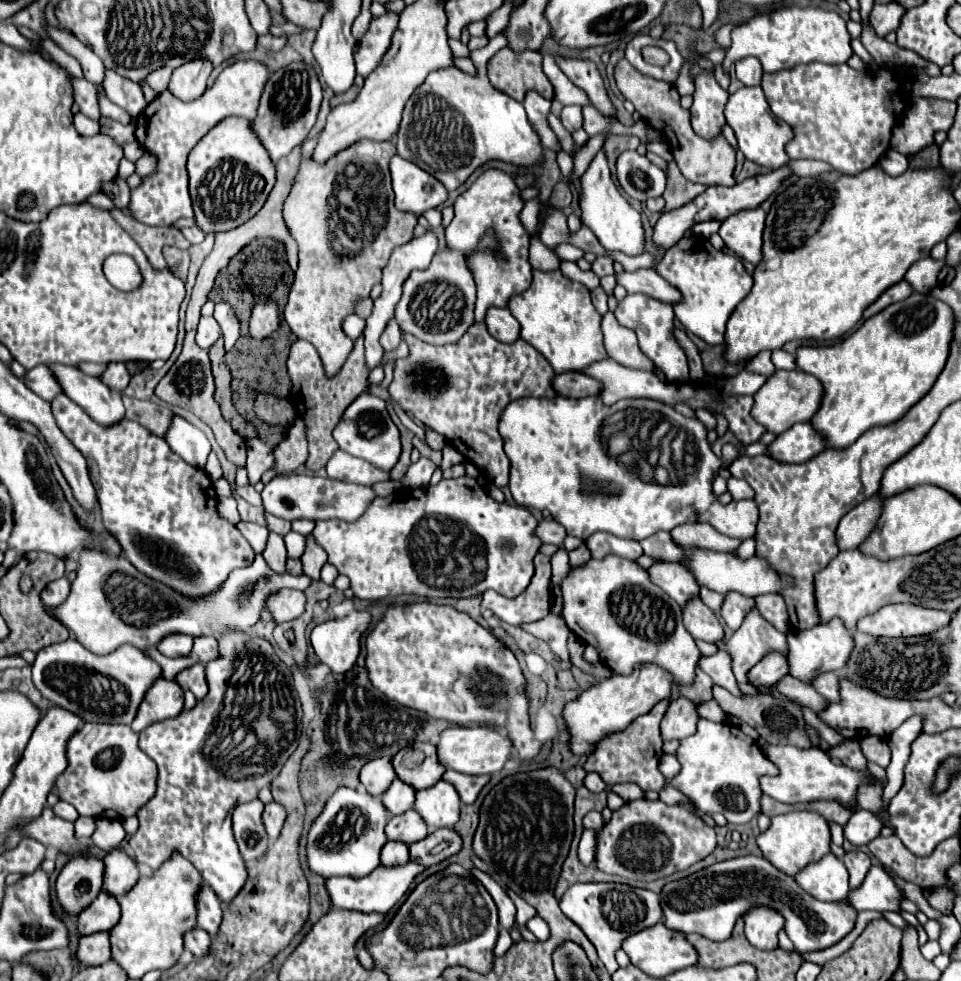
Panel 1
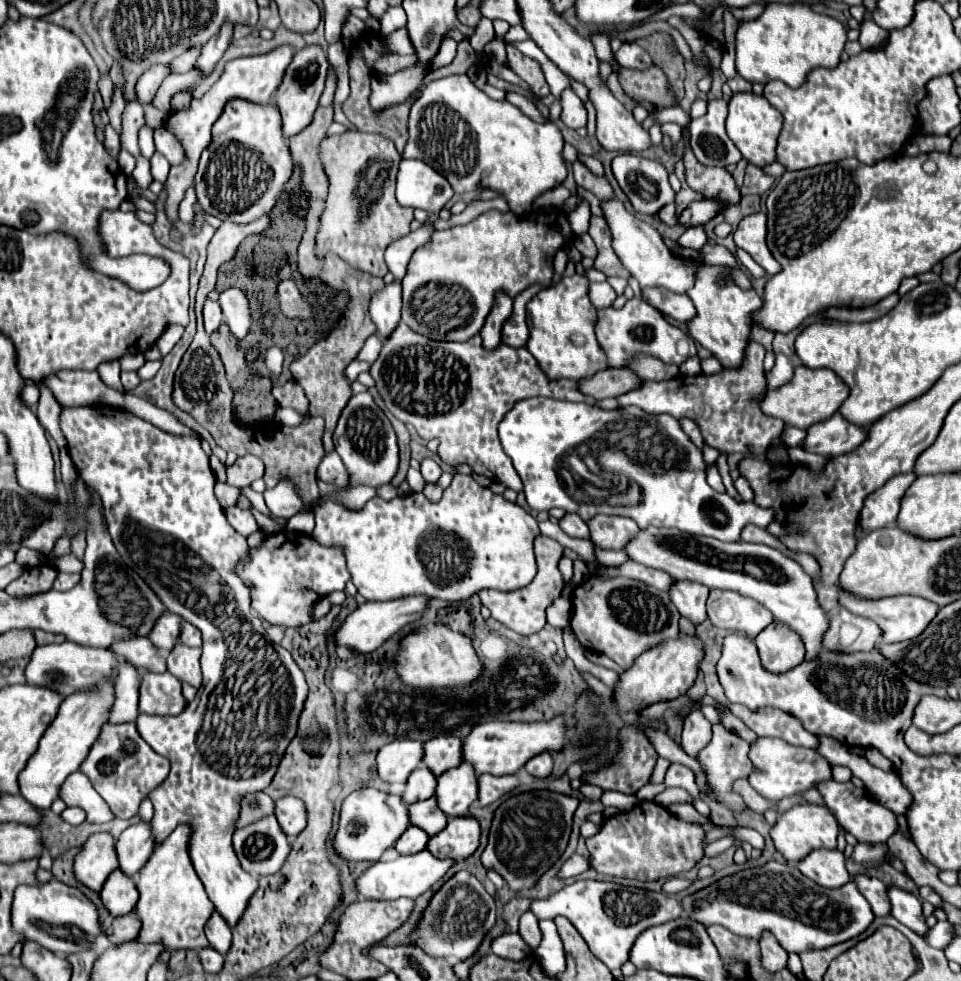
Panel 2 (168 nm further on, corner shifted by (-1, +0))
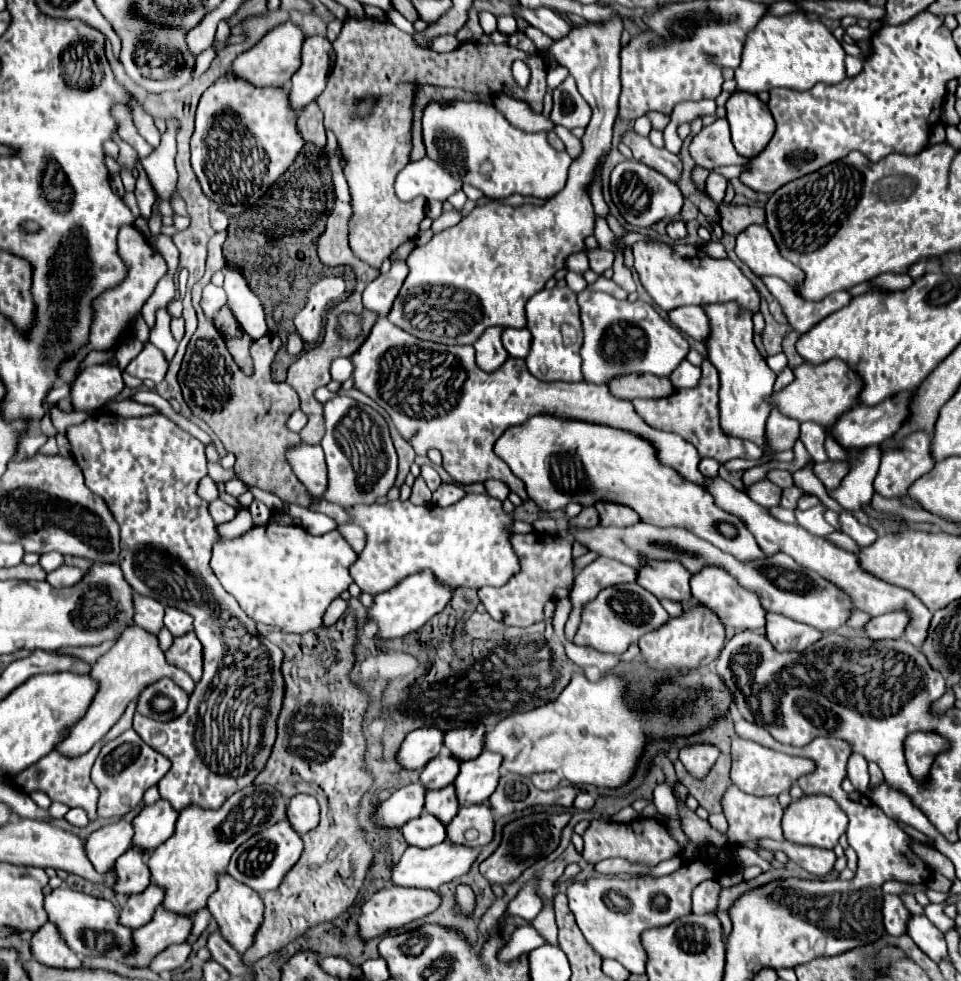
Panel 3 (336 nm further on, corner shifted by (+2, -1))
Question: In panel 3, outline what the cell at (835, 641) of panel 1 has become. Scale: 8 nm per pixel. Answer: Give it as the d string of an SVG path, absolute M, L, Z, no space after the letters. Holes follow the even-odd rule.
M892 610L888 614L872 618L866 624L866 634L868 634L868 638L874 638L874 640L902 638L908 624L910 624L910 616L904 610Z

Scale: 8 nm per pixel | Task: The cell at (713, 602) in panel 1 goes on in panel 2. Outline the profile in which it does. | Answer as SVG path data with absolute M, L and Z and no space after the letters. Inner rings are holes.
M711 591L707 599L709 619L719 621L717 627L733 629L755 639L767 625L775 621L773 613L761 603L737 595L735 591Z

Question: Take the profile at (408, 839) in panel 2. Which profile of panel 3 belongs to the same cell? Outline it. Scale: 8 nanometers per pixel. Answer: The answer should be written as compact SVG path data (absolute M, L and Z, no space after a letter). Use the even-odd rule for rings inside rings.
M422 812L422 816L408 820L402 826L402 834L410 846L430 848L446 840L446 826L434 814Z

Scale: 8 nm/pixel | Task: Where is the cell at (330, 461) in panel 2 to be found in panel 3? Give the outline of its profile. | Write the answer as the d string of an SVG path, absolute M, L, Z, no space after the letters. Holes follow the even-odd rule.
M300 442L286 450L286 460L308 494L322 496L326 490L326 462L322 448L318 444Z

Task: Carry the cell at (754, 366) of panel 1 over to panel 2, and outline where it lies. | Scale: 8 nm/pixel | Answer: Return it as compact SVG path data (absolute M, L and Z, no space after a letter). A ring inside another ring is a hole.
M751 343L745 349L743 361L735 369L723 369L715 375L679 375L671 381L643 381L641 387L619 395L619 405L637 405L647 413L669 413L675 419L689 417L693 419L703 433L705 443L709 443L715 449L727 451L727 453L745 453L751 457L759 457L767 451L767 447L781 435L785 429L785 423L775 417L767 417L759 409L761 393L767 387L765 375L763 375L763 357L765 349L757 343Z

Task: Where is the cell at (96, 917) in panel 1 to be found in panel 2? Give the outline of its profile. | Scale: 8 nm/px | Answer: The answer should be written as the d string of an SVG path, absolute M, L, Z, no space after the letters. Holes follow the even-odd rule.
M119 869L113 871L113 875L109 875L99 895L111 917L131 913L137 903L137 889L133 881L127 875L123 875Z

